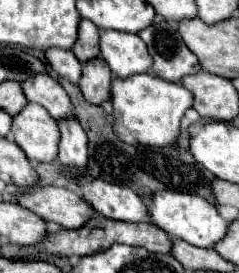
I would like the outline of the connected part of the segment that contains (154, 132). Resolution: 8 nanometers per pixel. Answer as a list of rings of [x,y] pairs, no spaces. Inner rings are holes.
[[[150,73],[128,77],[126,81],[112,81],[112,105],[114,105],[114,133],[128,145],[170,147],[178,143],[180,123],[184,113],[192,107],[192,93],[178,83],[162,81]]]

